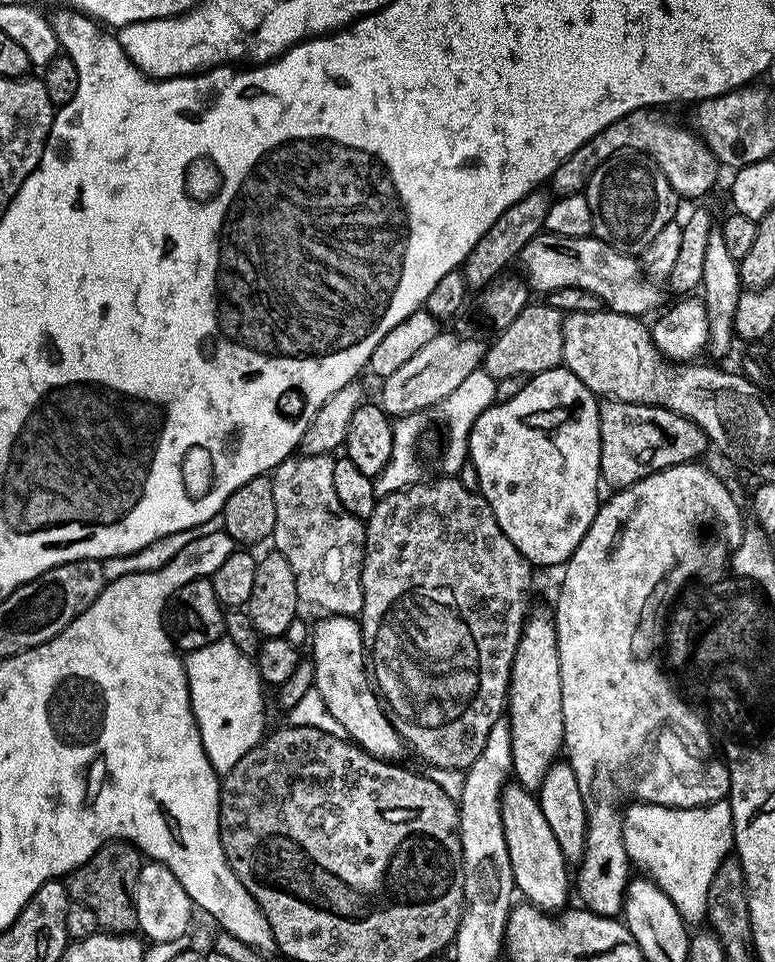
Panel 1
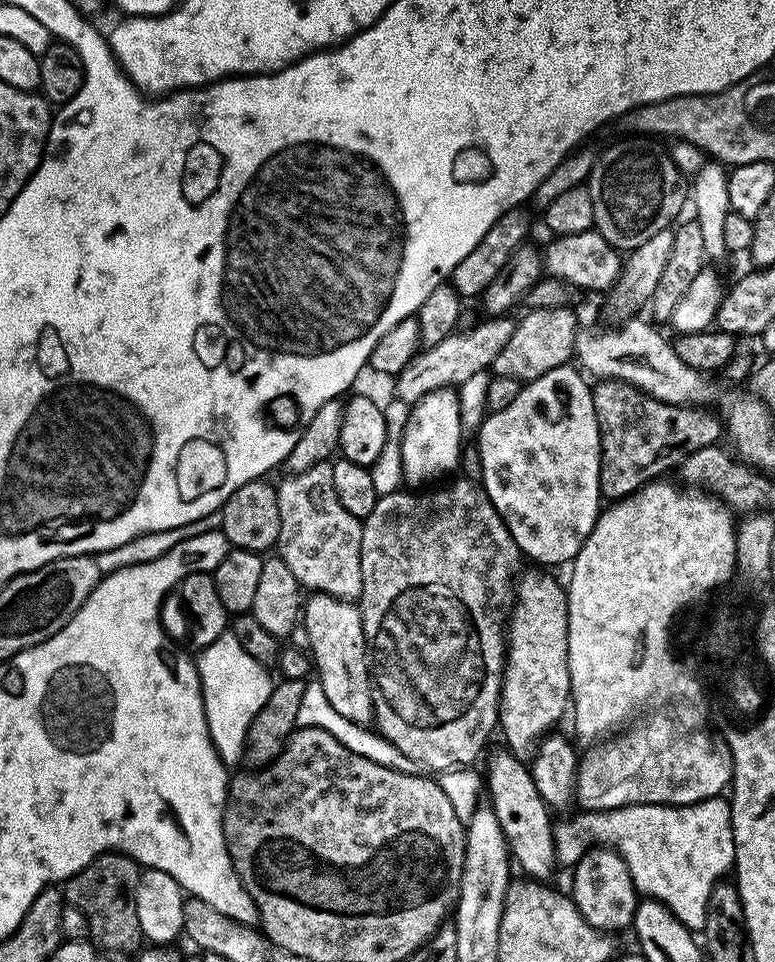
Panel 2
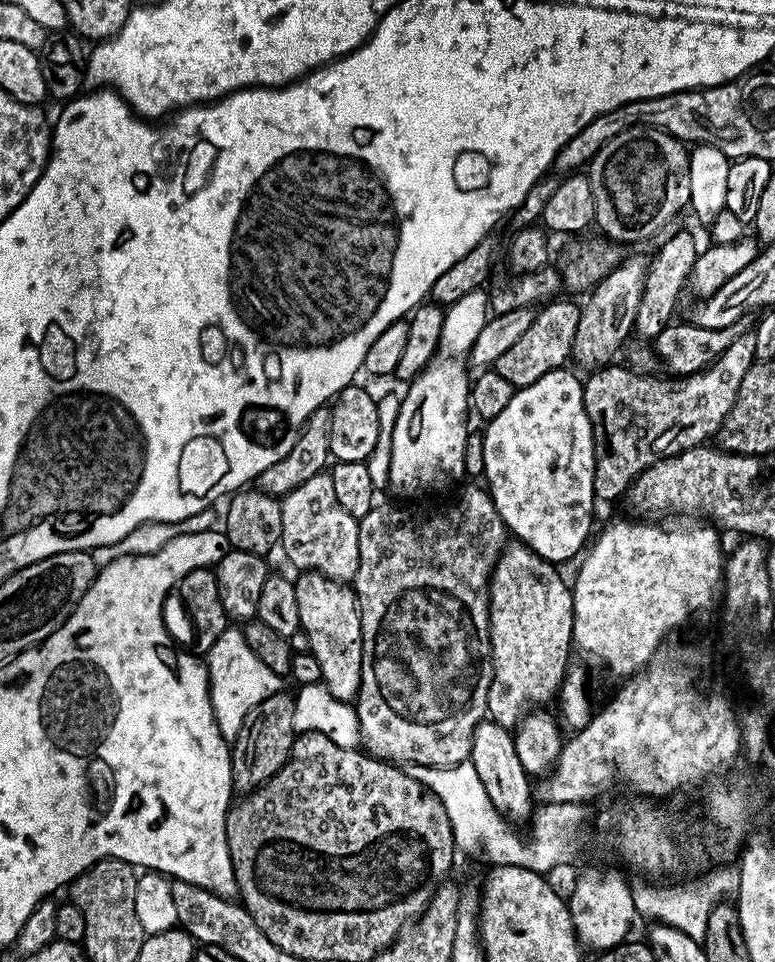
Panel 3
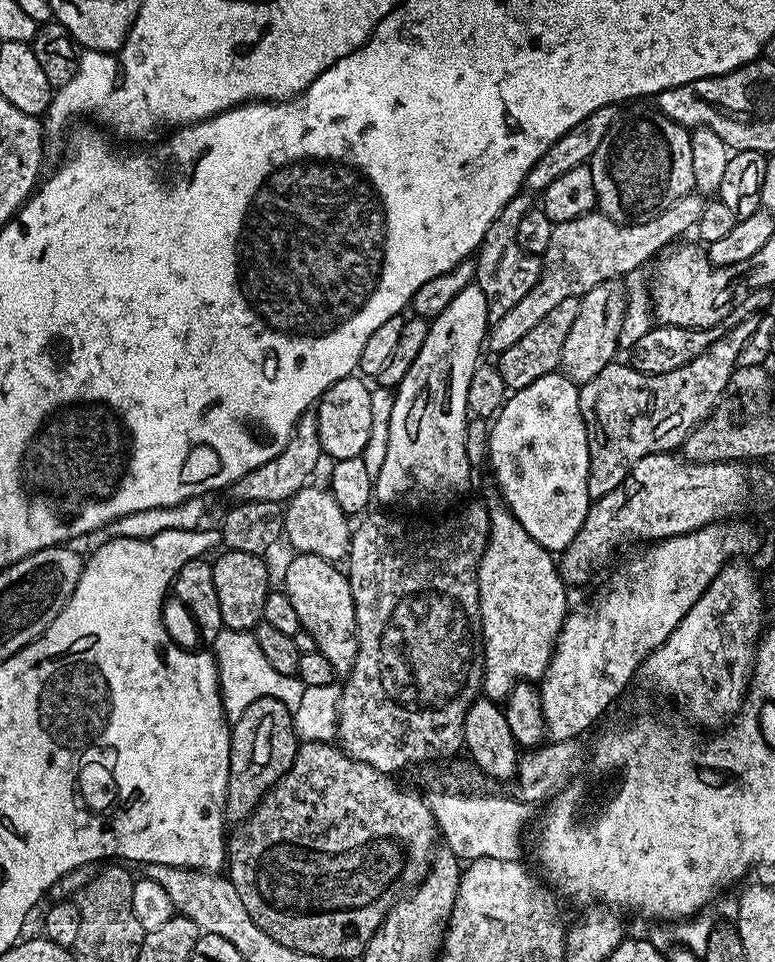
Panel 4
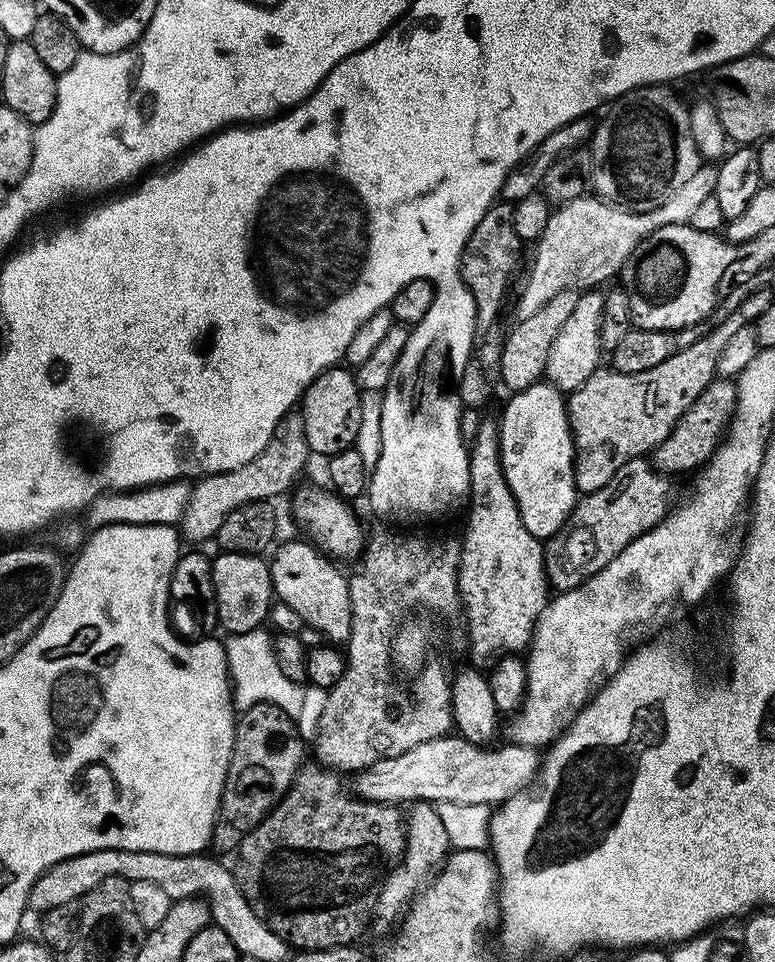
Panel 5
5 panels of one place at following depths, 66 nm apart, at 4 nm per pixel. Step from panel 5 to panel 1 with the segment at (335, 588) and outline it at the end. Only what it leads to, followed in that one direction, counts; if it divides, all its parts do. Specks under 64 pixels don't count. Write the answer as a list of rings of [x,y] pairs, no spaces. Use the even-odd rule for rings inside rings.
[[[325,615],[320,619],[324,620],[314,624],[310,632],[310,659],[316,675],[314,688],[326,702],[330,714],[345,727],[346,737],[351,743],[380,760],[395,761],[396,755],[405,751],[406,745],[388,720],[384,705],[374,691],[359,623],[350,616]]]

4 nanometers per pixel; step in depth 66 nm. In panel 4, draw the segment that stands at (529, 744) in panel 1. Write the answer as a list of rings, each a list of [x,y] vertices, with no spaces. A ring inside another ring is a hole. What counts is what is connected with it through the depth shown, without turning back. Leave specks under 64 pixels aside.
[[[493,523],[488,545],[476,568],[480,629],[484,639],[483,695],[507,701],[512,687],[521,682],[539,682],[552,660],[556,639],[567,618],[568,592],[553,553],[534,542],[518,523]]]

